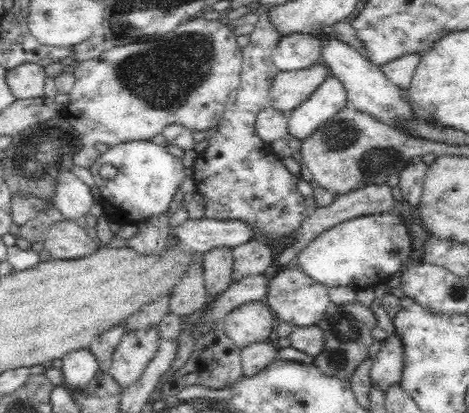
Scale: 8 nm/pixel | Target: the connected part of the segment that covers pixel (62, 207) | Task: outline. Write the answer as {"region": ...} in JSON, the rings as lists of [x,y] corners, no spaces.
{"region":[[[60,166],[56,170],[56,188],[53,194],[57,209],[67,220],[75,220],[89,214],[94,200],[90,187],[70,171],[70,167]]]}

